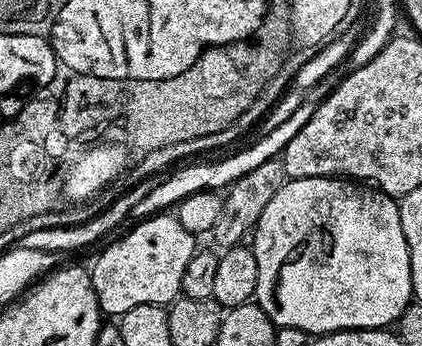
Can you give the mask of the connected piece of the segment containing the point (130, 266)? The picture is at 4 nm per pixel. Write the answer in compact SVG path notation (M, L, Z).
M173 214L150 216L132 227L126 236L107 245L98 254L97 265L91 268L97 301L102 313L109 318L119 318L135 306L172 304L182 295L183 270L187 270L187 262L191 262L199 248L195 236L185 230Z

